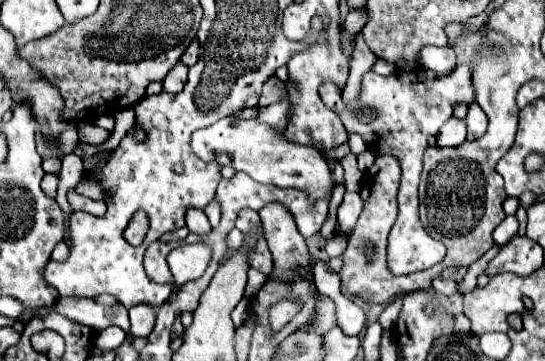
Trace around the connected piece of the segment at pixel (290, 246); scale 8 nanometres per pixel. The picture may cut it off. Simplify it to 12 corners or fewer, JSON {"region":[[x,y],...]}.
{"region":[[279,202],[259,216],[275,264],[271,278],[311,268],[305,240]]}

